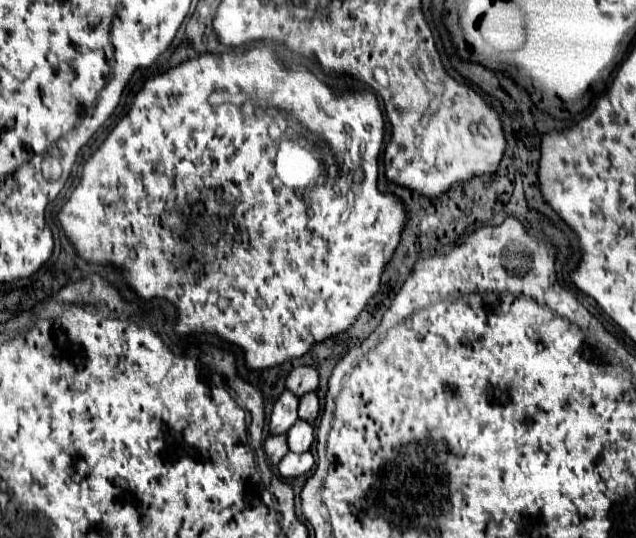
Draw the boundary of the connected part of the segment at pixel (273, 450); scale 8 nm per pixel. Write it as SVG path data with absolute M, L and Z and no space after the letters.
M268 435L268 439L264 441L264 449L266 449L268 461L270 461L272 465L278 465L278 461L288 453L286 435L284 435L284 437L272 437L272 435Z

